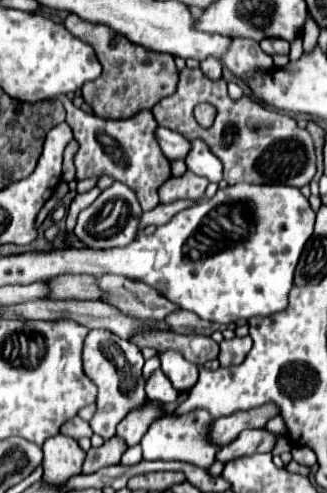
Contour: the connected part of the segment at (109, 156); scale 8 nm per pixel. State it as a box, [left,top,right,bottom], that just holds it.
[57,95,171,211]

